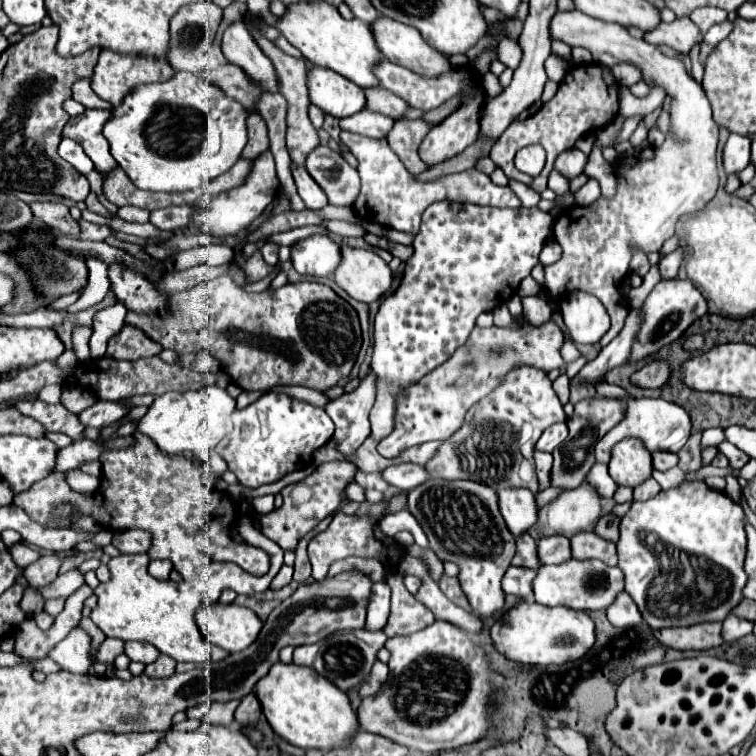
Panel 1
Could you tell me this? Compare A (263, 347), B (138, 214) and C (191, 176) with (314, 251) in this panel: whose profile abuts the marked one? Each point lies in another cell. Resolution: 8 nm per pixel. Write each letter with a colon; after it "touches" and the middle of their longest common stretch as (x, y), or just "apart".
A: touches (314, 278)
B: apart
C: apart

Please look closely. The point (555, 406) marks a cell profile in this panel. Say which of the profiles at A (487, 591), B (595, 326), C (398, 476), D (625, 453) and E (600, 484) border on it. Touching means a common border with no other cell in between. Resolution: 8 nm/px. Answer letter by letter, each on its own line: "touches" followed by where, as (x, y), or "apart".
A: touches (465, 479)
B: apart
C: touches (426, 472)
D: apart
E: apart

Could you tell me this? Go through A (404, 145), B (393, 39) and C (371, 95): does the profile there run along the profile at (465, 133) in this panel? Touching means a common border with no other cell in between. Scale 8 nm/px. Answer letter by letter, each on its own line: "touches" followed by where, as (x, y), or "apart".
A: touches (418, 148)
B: touches (413, 70)
C: touches (394, 94)

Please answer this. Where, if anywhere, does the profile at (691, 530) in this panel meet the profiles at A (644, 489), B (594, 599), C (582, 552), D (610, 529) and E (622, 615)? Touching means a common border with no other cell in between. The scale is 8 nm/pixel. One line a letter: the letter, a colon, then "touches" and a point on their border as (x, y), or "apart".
A: touches (648, 499)
B: touches (623, 576)
C: touches (616, 553)
D: touches (618, 529)
E: touches (635, 603)

